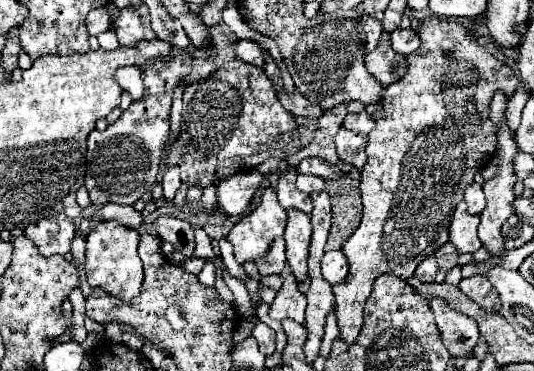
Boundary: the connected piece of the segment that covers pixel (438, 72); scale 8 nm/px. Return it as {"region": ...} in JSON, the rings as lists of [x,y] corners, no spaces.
{"region":[[[426,17],[422,19],[418,35],[422,45],[418,47],[418,51],[406,57],[406,77],[388,85],[384,91],[384,117],[368,135],[368,161],[360,169],[358,189],[362,201],[362,219],[356,231],[342,243],[342,251],[346,253],[350,263],[350,273],[344,283],[334,285],[332,289],[336,295],[340,337],[346,343],[354,343],[354,339],[358,337],[364,303],[372,291],[376,277],[392,273],[396,277],[408,279],[422,259],[450,241],[450,215],[454,215],[456,205],[464,199],[464,189],[472,183],[476,171],[480,173],[496,151],[496,129],[488,121],[490,99],[498,89],[506,91],[506,95],[512,97],[518,85],[512,67],[500,61],[492,51],[488,51],[464,23],[454,19]]]}

